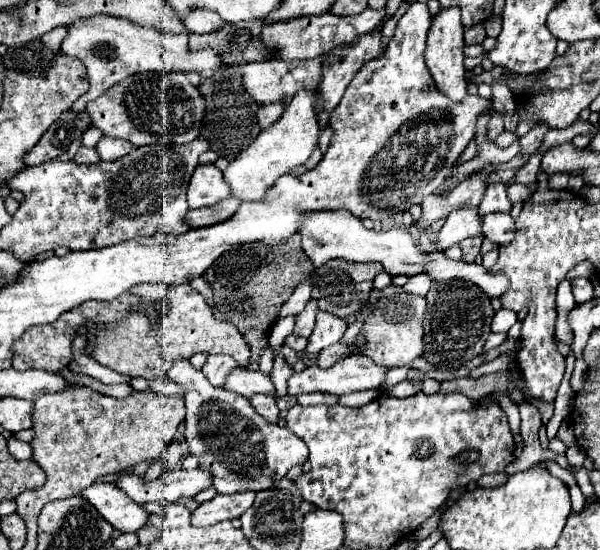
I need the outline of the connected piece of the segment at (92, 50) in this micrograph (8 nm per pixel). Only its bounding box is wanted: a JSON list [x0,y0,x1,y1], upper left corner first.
[62,16,222,100]

